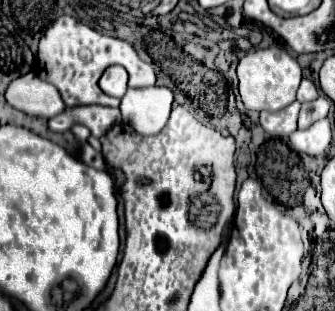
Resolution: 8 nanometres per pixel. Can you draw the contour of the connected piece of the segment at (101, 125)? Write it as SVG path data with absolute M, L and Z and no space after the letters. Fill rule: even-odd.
M74 106L54 116L48 126L52 132L68 132L76 124L84 124L90 128L92 136L100 138L104 136L120 118L118 108L106 108L106 106Z

